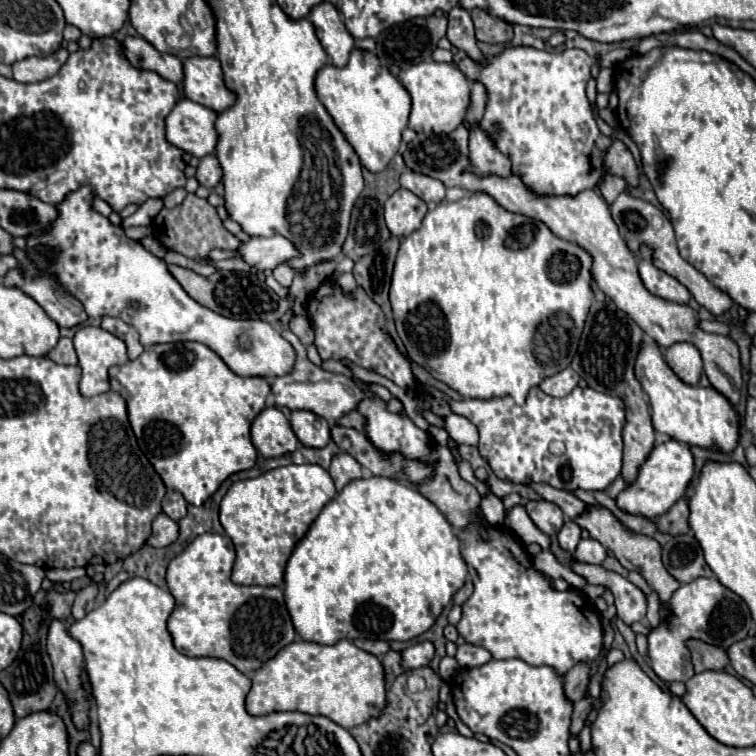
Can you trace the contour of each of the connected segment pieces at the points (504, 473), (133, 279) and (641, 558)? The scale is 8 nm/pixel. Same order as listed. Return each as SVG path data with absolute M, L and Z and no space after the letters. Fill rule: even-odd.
M532 388L528 398L526 398L526 404L524 406L518 406L510 396L504 396L504 398L492 398L492 400L462 400L462 402L454 402L450 398L446 398L450 402L450 408L454 414L460 414L460 416L466 416L472 424L476 424L478 432L480 432L480 442L478 442L478 450L480 450L480 456L490 464L490 468L494 470L494 474L500 478L500 480L506 480L506 482L512 482L512 484L530 484L530 482L536 482L536 484L548 484L552 488L558 488L558 490L566 490L566 492L574 492L576 488L580 490L586 490L586 492L592 492L592 490L606 490L618 476L620 476L620 470L622 470L622 426L624 426L624 404L620 398L614 398L614 396L608 396L608 394L602 394L602 392L596 392L592 388L574 388L568 396L564 398L554 398L554 396L546 396L540 388ZM552 440L562 440L566 444L566 454L564 456L552 456L548 452L548 444Z
M80 188L76 192L70 192L62 204L58 204L60 216L56 224L52 224L52 232L44 236L30 236L28 238L28 256L32 262L36 262L42 270L48 270L56 274L56 280L68 288L72 296L76 296L88 316L102 318L102 316L116 316L122 318L126 324L132 324L140 332L142 346L162 344L162 342L178 342L178 340L196 340L212 348L226 364L236 372L238 376L260 376L260 378L276 378L290 374L294 368L296 352L290 346L290 342L266 320L232 320L226 316L220 316L212 312L210 308L200 306L196 300L192 300L184 288L174 280L174 276L166 270L164 260L152 256L140 242L130 240L120 226L112 226L108 218L100 216L96 210L90 208L92 202L92 188ZM36 244L46 244L52 248L52 252L38 252Z
M588 506L588 516L580 516L580 520L576 520L576 522L582 528L586 528L594 540L598 540L600 544L604 544L604 548L608 548L626 570L640 572L646 578L646 582L650 584L650 588L660 594L660 602L666 602L668 596L672 596L672 592L680 586L666 572L666 568L662 566L662 560L660 560L660 544L654 538L648 538L648 536L630 532L626 526L622 526L622 522L610 510L600 508L600 506Z

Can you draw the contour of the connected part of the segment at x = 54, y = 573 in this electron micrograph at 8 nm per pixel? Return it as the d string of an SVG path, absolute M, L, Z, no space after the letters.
M83 567L75 569L52 569L49 568L45 572L46 578L54 583L60 584L63 582L71 582L74 579L81 578L86 575L86 570Z

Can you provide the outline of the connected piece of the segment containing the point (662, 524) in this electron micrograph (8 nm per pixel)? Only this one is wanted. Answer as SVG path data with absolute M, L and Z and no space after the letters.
M680 498L664 516L656 518L656 528L658 532L666 532L672 536L688 534L688 500Z

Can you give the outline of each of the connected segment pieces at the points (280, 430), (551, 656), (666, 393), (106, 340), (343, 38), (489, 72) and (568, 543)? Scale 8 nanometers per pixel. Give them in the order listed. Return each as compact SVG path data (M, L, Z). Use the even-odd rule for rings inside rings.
M264 408L250 428L252 444L264 458L276 458L294 452L298 438L290 428L288 418L278 408Z
M478 520L458 530L462 558L474 582L472 596L462 604L462 620L456 624L460 636L486 648L494 658L520 658L532 666L552 666L564 676L578 662L592 662L602 646L600 612L590 598L576 588L556 590L552 578L536 570L532 556L504 526L488 526L488 540L480 534Z
M642 340L636 356L636 364L634 364L634 374L650 398L652 422L658 432L664 432L670 438L684 442L688 446L718 448L722 452L732 452L736 448L738 436L740 436L740 422L730 402L712 386L702 388L702 386L684 384L670 370L656 342Z
M94 326L80 328L74 334L72 342L78 354L78 366L82 368L80 394L98 396L102 392L108 392L108 368L114 364L124 364L128 360L126 344L110 332Z
M324 2L312 8L308 20L314 24L316 36L326 54L332 58L332 64L338 68L346 66L354 48L354 36L346 30L340 12L332 4Z
M508 46L506 50L502 50L500 54L496 56L484 56L482 62L476 62L468 56L464 56L456 66L458 70L470 80L470 82L480 82L484 88L486 88L486 110L484 110L484 116L480 120L480 128L488 134L492 134L494 142L496 142L496 148L506 154L512 162L512 174L518 174L524 182L524 186L528 190L532 190L536 196L576 196L580 194L582 190L592 190L594 186L598 186L598 182L602 180L602 176L606 174L606 168L604 168L604 158L606 158L606 152L612 144L612 138L604 136L598 126L596 126L596 120L592 116L592 108L590 108L590 102L586 98L586 84L590 80L590 68L588 68L588 60L592 60L584 50L578 50L578 48L572 48L572 50L564 50L564 52L546 52L546 50L538 50L538 48L532 48L532 46Z
M566 520L562 530L558 532L558 544L562 550L574 552L580 542L580 526L574 520Z

